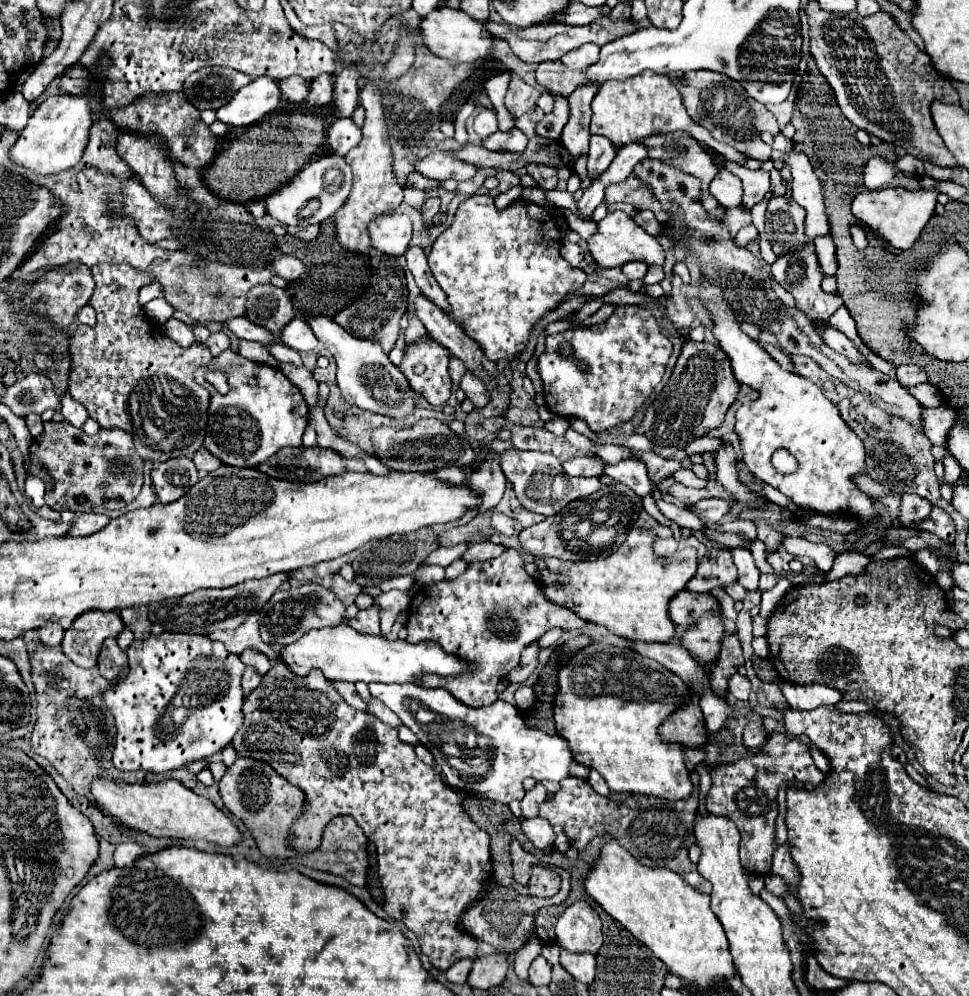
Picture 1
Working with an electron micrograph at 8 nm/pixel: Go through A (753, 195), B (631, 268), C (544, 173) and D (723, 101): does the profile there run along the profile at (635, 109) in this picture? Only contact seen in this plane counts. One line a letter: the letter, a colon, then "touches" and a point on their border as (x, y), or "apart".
A: touches (734, 161)
B: apart
C: apart
D: touches (702, 125)

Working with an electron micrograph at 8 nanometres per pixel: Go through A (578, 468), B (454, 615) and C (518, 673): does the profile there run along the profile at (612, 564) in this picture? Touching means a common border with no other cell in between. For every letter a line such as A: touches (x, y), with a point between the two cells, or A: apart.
A: apart
B: touches (559, 605)
C: apart

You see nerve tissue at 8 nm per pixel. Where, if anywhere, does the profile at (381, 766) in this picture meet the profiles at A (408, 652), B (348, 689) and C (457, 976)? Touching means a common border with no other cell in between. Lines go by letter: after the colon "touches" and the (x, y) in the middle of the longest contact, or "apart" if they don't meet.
A: touches (308, 672)
B: touches (345, 700)
C: touches (457, 960)

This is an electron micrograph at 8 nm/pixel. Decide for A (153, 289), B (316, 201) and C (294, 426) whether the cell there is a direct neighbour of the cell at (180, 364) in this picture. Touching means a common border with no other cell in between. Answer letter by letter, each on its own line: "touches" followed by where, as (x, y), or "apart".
A: touches (138, 292)
B: apart
C: touches (207, 391)

